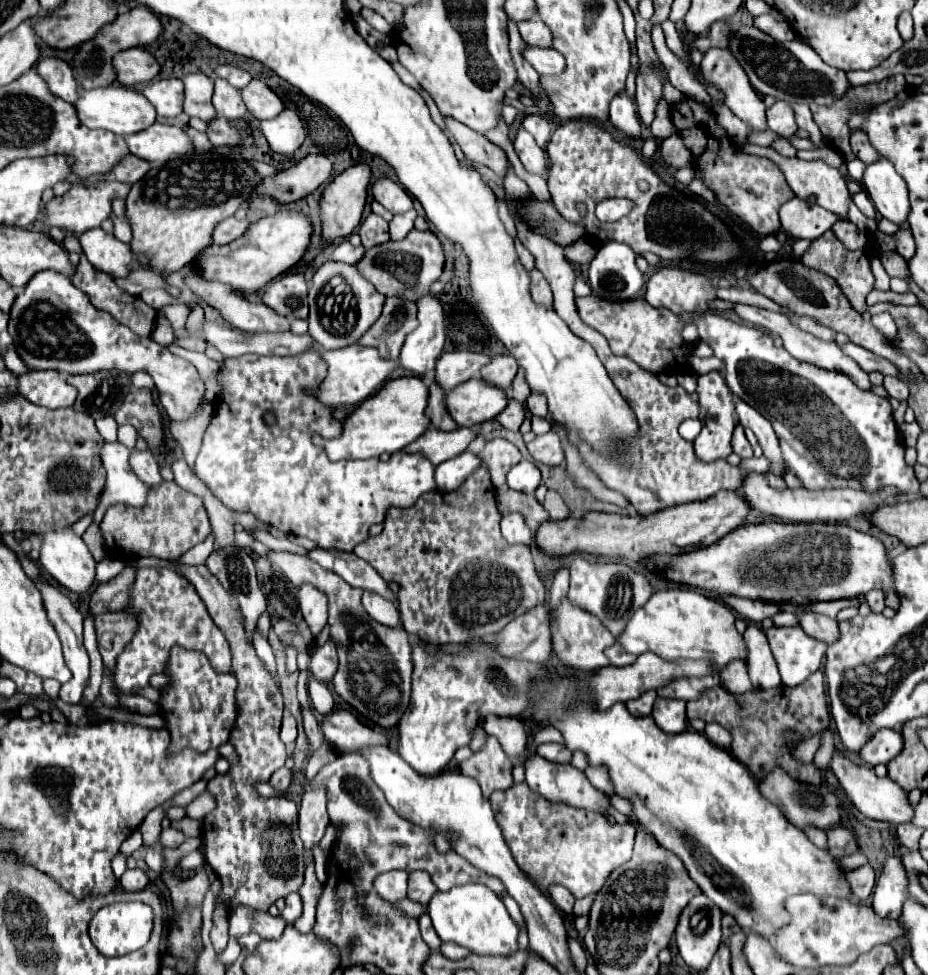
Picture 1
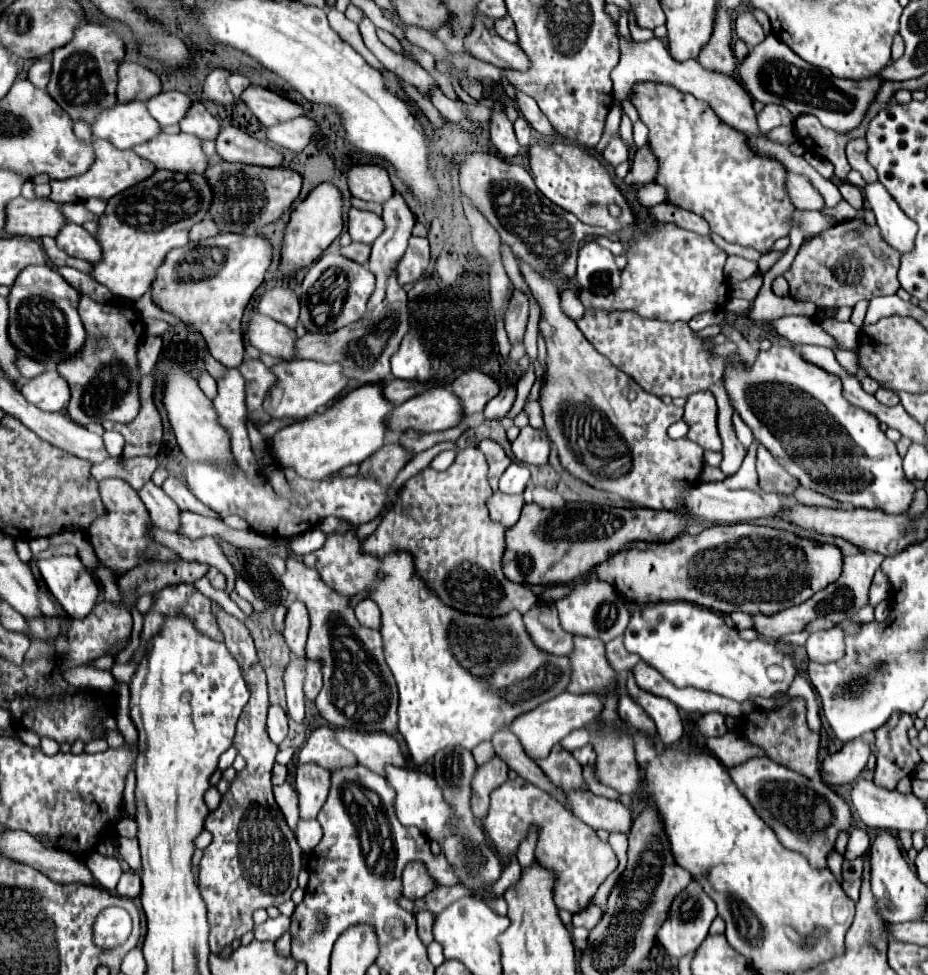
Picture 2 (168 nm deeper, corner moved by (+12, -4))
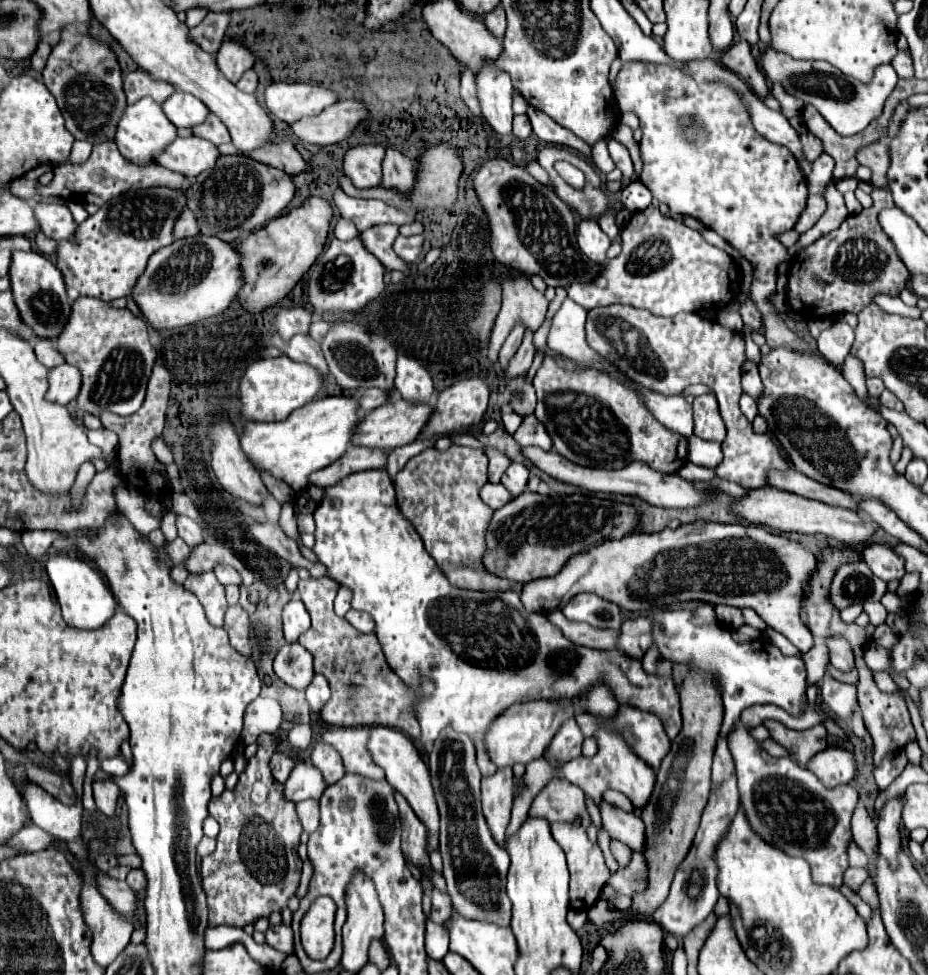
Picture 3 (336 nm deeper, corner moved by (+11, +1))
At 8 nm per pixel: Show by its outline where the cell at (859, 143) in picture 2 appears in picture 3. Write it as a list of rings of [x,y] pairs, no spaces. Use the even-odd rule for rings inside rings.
[[[885,141],[871,143],[857,153],[861,165],[873,171],[871,185],[873,187],[887,187],[887,169],[889,169],[889,147]]]

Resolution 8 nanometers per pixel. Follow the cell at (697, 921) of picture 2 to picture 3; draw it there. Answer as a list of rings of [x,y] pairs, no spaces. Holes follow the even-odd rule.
[[[721,737],[717,741],[717,749],[713,755],[713,777],[711,777],[709,803],[701,815],[701,825],[693,839],[693,847],[689,849],[689,855],[683,859],[681,867],[677,867],[677,875],[671,883],[669,897],[651,915],[651,919],[659,923],[663,931],[675,935],[677,939],[683,939],[695,925],[699,925],[713,911],[719,899],[717,863],[713,863],[713,851],[717,849],[717,843],[725,837],[725,831],[729,831],[729,823],[733,821],[733,815],[737,813],[737,809],[739,809],[739,791],[737,791],[733,757],[727,747],[727,741]]]

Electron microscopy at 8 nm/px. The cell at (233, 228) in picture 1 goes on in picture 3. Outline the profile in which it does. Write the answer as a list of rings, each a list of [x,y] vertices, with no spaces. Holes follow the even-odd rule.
[[[185,209],[185,213],[181,213],[177,217],[177,223],[173,225],[173,237],[183,239],[183,237],[193,237],[197,233],[199,233],[199,229],[197,229],[195,215],[193,215],[191,209]]]

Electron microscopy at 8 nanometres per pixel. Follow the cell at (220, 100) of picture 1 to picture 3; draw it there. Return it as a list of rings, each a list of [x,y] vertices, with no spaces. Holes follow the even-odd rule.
[[[235,39],[223,41],[223,45],[217,53],[217,67],[231,83],[237,83],[237,79],[247,69],[251,69],[255,61],[257,61],[257,57],[241,41],[235,41]]]

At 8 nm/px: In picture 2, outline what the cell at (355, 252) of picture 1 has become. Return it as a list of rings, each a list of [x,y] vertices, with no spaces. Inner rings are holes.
[[[352,242],[350,246],[344,246],[338,250],[340,254],[344,254],[348,260],[354,260],[358,264],[368,264],[368,256],[370,256],[370,246],[368,244],[358,244]]]

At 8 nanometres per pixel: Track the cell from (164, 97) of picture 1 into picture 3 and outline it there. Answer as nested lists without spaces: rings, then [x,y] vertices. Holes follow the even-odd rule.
[[[175,91],[161,107],[175,127],[195,127],[209,115],[209,109],[197,97],[185,95],[181,91]]]

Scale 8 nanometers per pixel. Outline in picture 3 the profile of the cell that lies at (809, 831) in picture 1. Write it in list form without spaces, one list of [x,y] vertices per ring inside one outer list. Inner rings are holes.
[[[845,884],[841,885],[839,891],[841,891],[841,893],[845,895],[847,899],[849,899],[849,901],[855,907],[857,913],[859,913],[859,915],[865,920],[865,922],[868,923],[872,914],[871,907],[867,903],[865,903],[855,892],[853,892],[852,889],[849,889],[849,887],[847,887]]]

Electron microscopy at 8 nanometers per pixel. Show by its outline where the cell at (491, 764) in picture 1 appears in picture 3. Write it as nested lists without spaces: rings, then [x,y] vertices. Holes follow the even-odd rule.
[[[511,767],[497,769],[493,777],[481,781],[481,801],[483,801],[483,815],[489,825],[493,839],[503,845],[505,843],[505,829],[511,819],[511,805],[513,805],[513,771]]]

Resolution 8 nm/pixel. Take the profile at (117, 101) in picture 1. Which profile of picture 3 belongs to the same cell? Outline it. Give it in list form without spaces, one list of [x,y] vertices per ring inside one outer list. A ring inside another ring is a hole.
[[[145,97],[141,101],[137,101],[135,105],[129,105],[117,125],[117,133],[115,133],[115,143],[121,151],[121,155],[125,159],[129,159],[131,163],[137,165],[149,165],[157,159],[157,155],[161,155],[161,151],[165,151],[165,147],[169,143],[173,143],[173,139],[177,137],[177,127],[173,127],[173,123],[169,123],[169,119],[165,117],[163,109],[159,103],[155,103],[153,99]]]

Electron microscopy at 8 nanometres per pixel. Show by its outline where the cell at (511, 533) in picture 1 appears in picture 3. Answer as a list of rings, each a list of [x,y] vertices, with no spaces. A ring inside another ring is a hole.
[[[485,483],[483,487],[481,487],[481,499],[491,507],[491,509],[499,509],[499,507],[503,507],[513,495],[499,483],[499,485],[493,485],[493,483]]]

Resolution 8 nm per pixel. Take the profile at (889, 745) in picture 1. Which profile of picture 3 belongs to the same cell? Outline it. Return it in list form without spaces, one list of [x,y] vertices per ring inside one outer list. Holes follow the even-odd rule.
[[[827,747],[813,755],[807,769],[817,775],[825,787],[837,787],[849,783],[855,775],[855,757],[843,747]]]

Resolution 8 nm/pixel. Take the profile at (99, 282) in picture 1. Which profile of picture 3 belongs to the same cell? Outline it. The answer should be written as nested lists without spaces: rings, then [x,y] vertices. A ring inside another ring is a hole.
[[[79,297],[71,305],[69,323],[57,337],[57,347],[65,353],[67,363],[81,369],[83,387],[77,397],[79,411],[93,415],[101,411],[133,415],[141,407],[157,357],[149,343],[147,323],[141,317],[135,317],[127,307],[113,309],[101,299]]]

